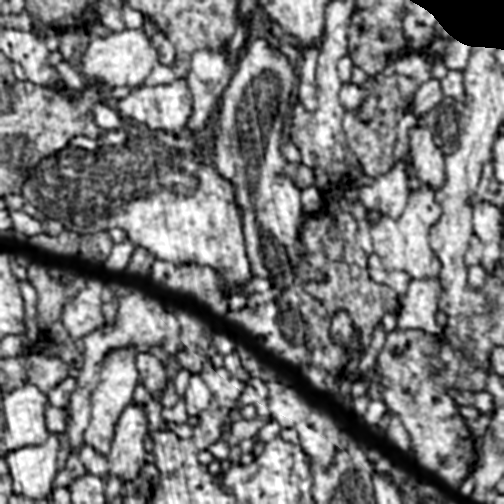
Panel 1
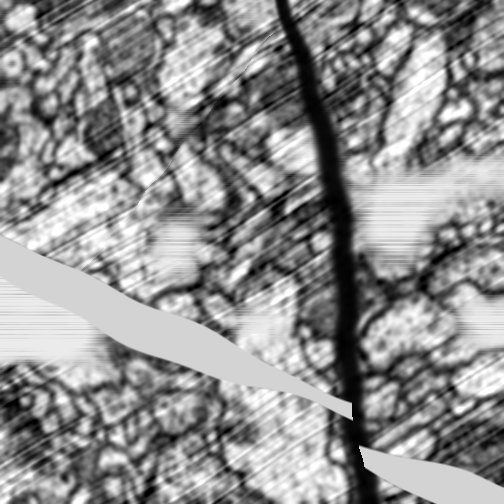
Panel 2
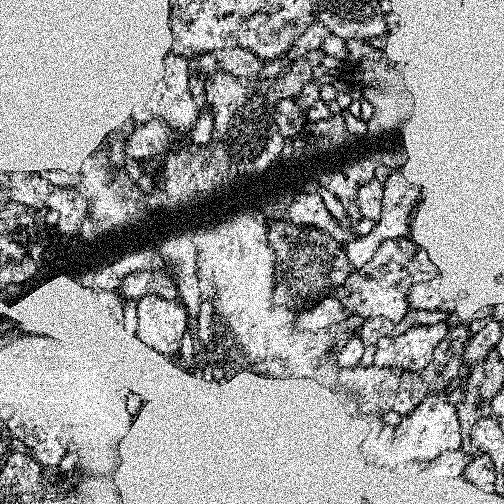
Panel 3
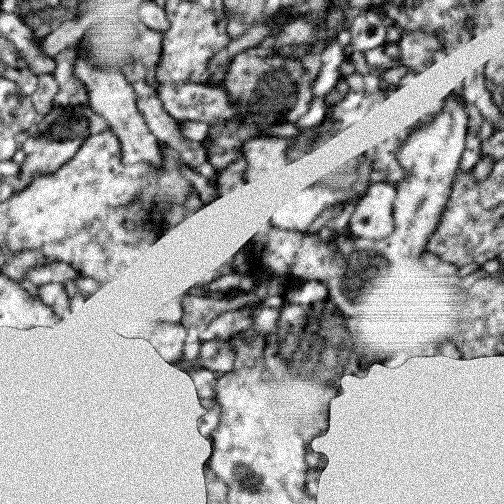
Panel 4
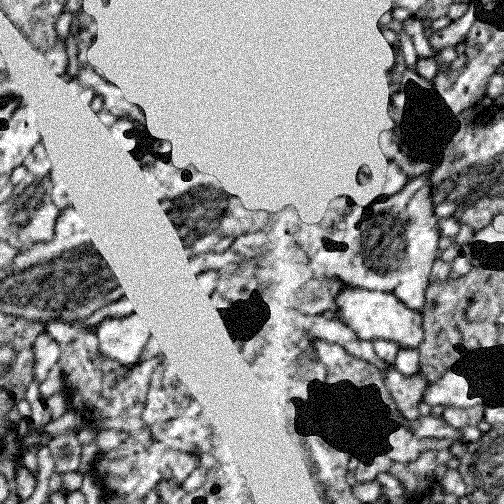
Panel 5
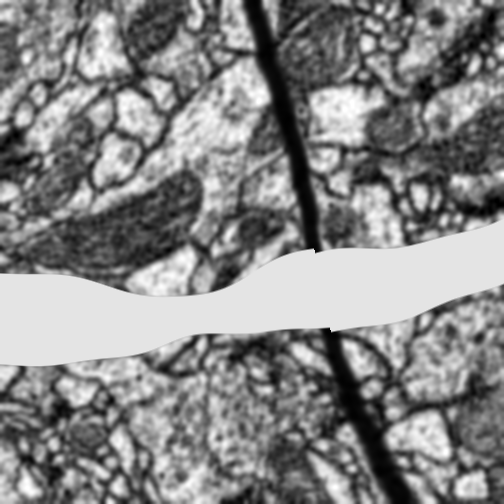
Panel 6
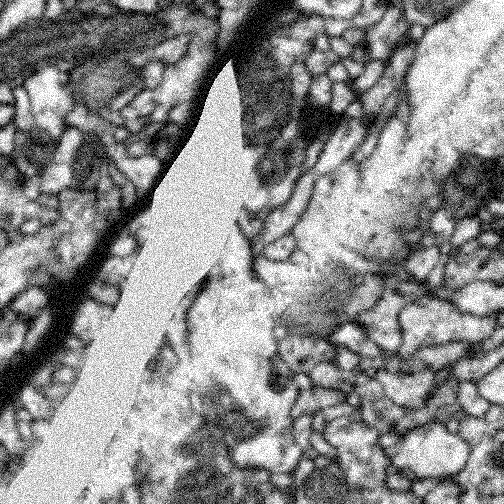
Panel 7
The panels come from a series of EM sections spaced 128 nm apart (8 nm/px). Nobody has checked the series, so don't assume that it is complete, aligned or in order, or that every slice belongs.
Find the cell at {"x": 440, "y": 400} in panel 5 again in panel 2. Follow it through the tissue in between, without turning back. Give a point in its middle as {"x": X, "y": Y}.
{"x": 490, "y": 375}

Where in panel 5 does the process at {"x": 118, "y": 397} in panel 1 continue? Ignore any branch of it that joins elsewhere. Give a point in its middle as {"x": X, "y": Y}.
{"x": 370, "y": 316}

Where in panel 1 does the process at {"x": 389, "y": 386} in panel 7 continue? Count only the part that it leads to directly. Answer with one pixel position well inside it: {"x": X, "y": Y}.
{"x": 81, "y": 316}

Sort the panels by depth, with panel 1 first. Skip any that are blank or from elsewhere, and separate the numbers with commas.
1, 3, 7, 2, 4, 5, 6

